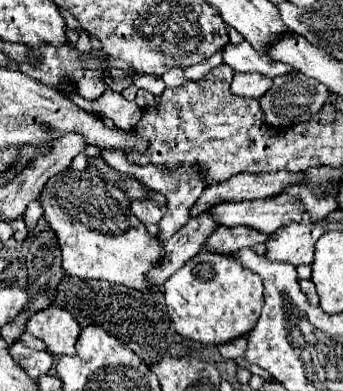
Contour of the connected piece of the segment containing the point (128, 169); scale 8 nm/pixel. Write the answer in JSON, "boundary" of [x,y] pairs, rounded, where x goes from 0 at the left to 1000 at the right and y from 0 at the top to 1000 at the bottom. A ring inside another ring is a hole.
{"boundary":[[[300,384],[294,399],[300,399],[300,409],[306,409],[329,435],[341,435],[341,440],[353,440],[353,445],[382,445],[382,450],[417,460],[417,471],[423,471],[429,481],[440,481],[440,486],[452,486],[452,491],[464,491],[464,496],[475,496],[475,501],[487,506],[487,542],[481,542],[481,552],[475,552],[469,568],[464,568],[469,598],[458,604],[458,609],[475,614],[475,619],[493,614],[534,573],[545,573],[545,563],[551,563],[551,532],[574,517],[574,506],[586,501],[586,491],[592,491],[598,476],[603,476],[603,465],[598,465],[592,450],[586,450],[586,430],[580,430],[574,419],[534,419],[534,425],[516,425],[516,430],[499,430],[499,435],[493,435],[487,425],[452,425],[452,419],[411,425],[411,419],[394,419],[394,414],[370,409],[359,389]]]}

